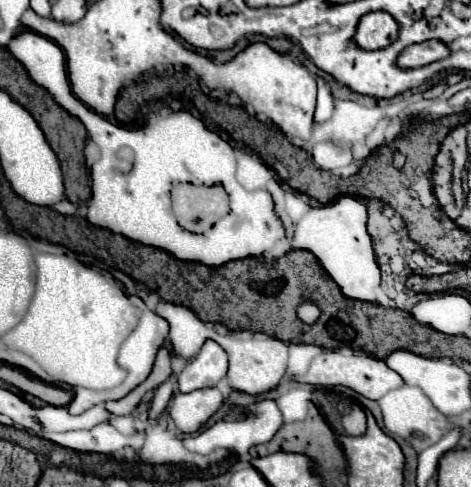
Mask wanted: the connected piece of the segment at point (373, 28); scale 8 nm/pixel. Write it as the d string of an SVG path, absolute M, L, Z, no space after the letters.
M374 11L362 15L362 21L358 21L354 43L360 49L374 51L388 47L396 37L398 37L398 25L392 19L392 15L384 11Z

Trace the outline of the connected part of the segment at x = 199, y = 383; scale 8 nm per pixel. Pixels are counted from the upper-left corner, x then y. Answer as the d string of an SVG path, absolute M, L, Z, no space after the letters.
M206 341L194 359L186 363L178 375L178 389L190 393L202 387L216 387L216 383L228 373L228 355L216 341Z

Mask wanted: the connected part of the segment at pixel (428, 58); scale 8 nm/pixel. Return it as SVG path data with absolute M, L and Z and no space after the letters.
M424 41L424 43L416 43L406 47L400 55L396 65L400 69L416 69L422 65L430 65L434 61L440 61L444 57L450 55L450 47L440 43L440 41Z

